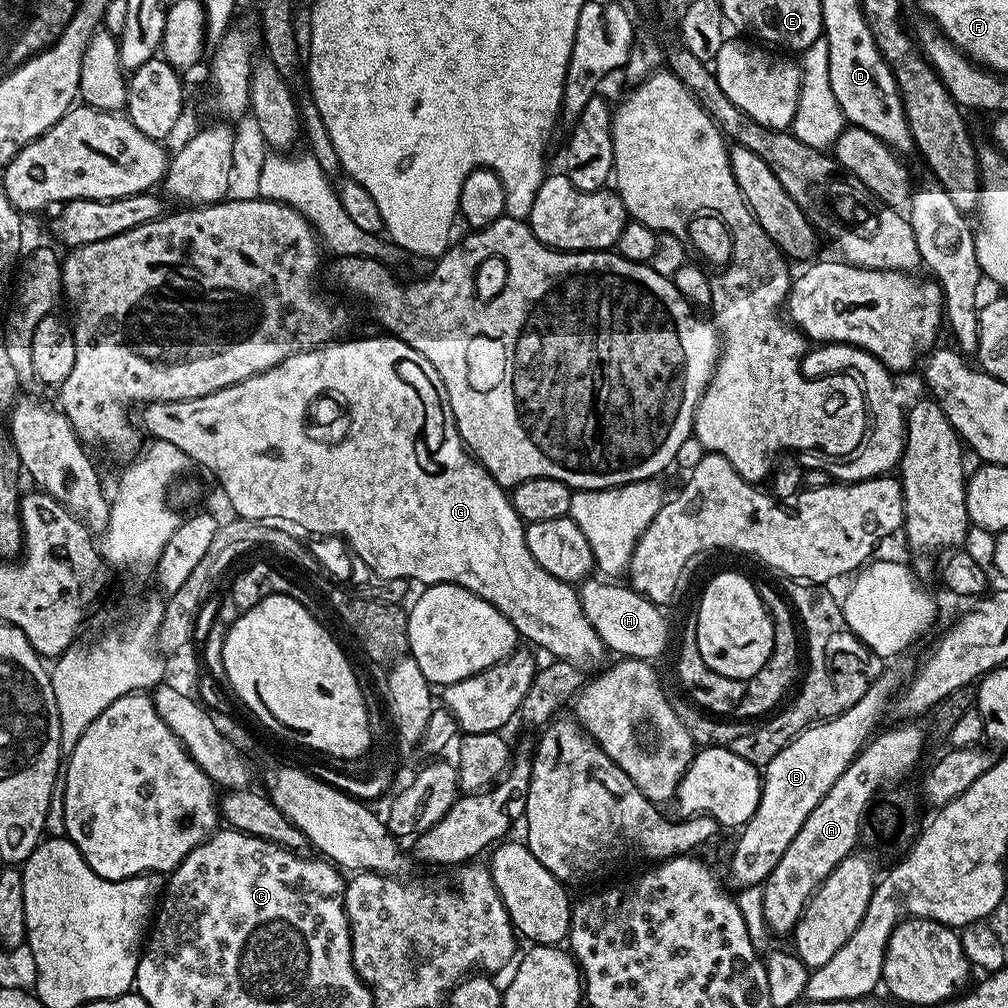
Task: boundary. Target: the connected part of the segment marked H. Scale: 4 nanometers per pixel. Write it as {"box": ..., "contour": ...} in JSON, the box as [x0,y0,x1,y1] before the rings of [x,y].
{"box":[579,578,668,661],"contour":[[[588,578],[579,585],[580,601],[582,610],[586,618],[590,618],[590,626],[598,634],[598,638],[604,643],[605,649],[609,653],[617,652],[615,655],[629,660],[655,661],[655,656],[660,656],[668,648],[668,620],[663,616],[661,605],[655,604],[653,600],[648,599],[642,592],[636,592],[631,586],[624,588],[620,582],[609,582],[607,579]]]}

